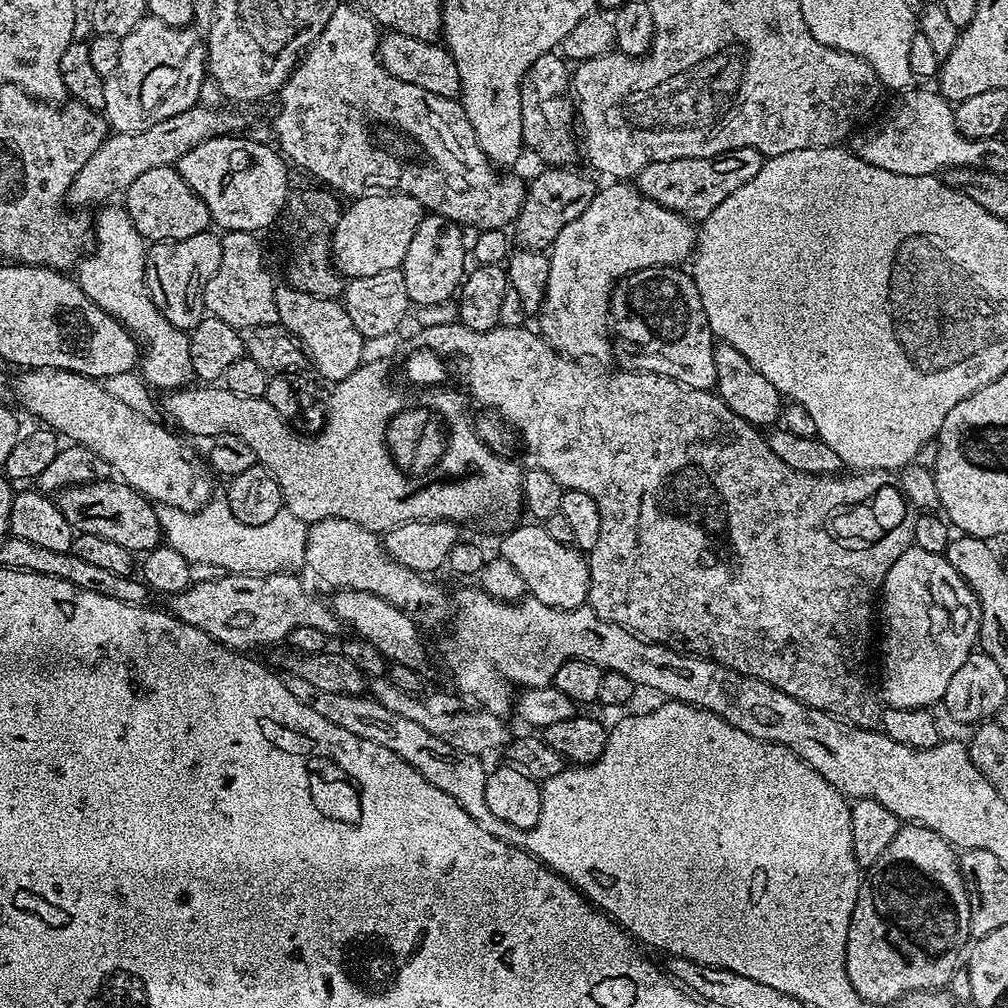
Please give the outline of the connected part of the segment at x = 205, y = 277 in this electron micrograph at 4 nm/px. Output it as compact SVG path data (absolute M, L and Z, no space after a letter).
M215 231L199 232L190 238L181 240L162 240L153 243L147 249L146 282L152 300L162 310L162 314L174 326L191 330L205 316L204 287L210 278L214 278L214 270L218 270L218 262L222 262L222 242Z

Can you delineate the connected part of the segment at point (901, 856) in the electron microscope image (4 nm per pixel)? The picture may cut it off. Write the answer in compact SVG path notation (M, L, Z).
M905 823L881 857L863 873L846 938L846 974L867 1004L895 1005L912 992L943 989L970 940L968 886L960 873L958 852L946 838L924 824Z

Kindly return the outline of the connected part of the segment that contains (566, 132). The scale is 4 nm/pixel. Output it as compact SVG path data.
M547 52L546 54L542 54L542 58L538 58L534 62L534 66L530 66L530 70L526 70L526 74L522 78L522 138L524 139L524 147L530 153L537 152L538 155L541 156L545 161L543 162L548 166L568 166L573 163L572 160L576 156L576 144L578 148L578 136L572 133L572 124L574 128L574 121L577 119L578 113L574 107L573 97L570 95L570 68L567 63L556 52Z

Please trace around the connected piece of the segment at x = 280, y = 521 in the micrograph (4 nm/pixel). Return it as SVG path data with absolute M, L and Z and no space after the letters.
M224 498L209 500L199 512L183 512L177 508L161 507L159 514L160 531L166 544L182 554L190 565L209 563L210 566L222 568L228 574L237 572L267 574L269 572L292 572L296 570L296 567L304 564L308 525L294 518L294 514L290 514L287 510L274 514L274 518L262 526L246 526L246 522L238 522L238 518L230 514L230 506Z

